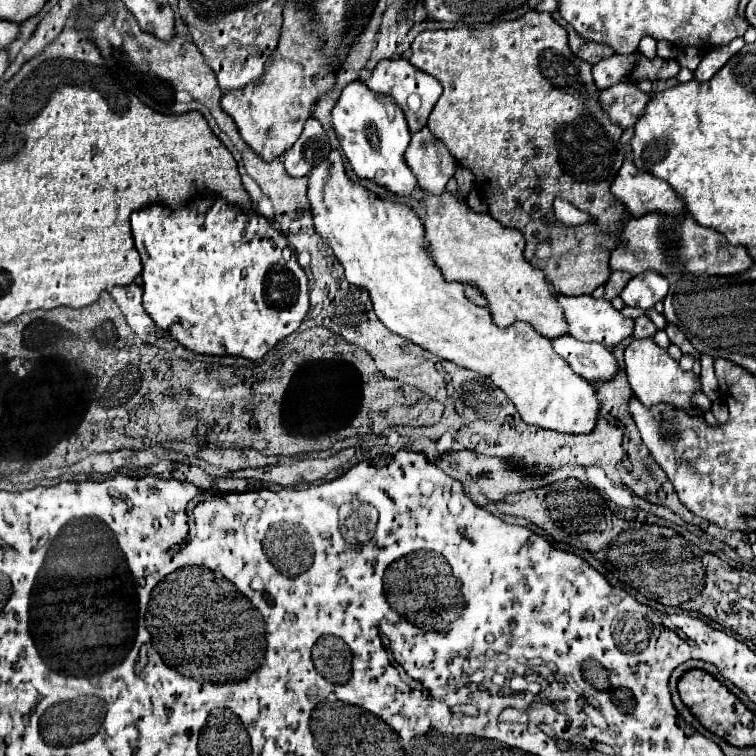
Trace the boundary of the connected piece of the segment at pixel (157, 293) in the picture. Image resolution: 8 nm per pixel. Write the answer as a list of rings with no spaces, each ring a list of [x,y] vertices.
[[[203,192],[185,208],[149,204],[131,214],[131,228],[143,262],[143,308],[185,348],[199,354],[259,360],[303,322],[309,310],[307,276],[283,232],[257,210],[241,210]]]

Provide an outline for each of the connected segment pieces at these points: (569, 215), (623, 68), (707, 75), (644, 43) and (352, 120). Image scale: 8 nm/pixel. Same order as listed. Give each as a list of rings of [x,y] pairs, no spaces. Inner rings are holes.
[[[561,198],[555,200],[555,216],[557,216],[559,222],[569,224],[569,226],[575,226],[575,224],[581,224],[581,222],[589,220],[589,216],[585,216],[585,212],[577,210],[571,202],[561,200]]]
[[[613,54],[611,58],[597,62],[593,66],[593,78],[595,78],[597,88],[605,90],[613,84],[629,80],[633,68],[637,66],[637,60],[639,60],[639,56],[617,56],[617,54]]]
[[[737,38],[737,40],[731,40],[727,46],[721,46],[721,48],[713,48],[711,52],[707,52],[699,64],[699,68],[695,70],[695,80],[699,82],[707,82],[715,76],[717,70],[721,70],[725,66],[725,62],[737,54],[741,48],[745,46],[743,38]]]
[[[645,36],[645,38],[641,40],[641,44],[639,44],[639,50],[643,52],[645,58],[655,58],[655,56],[657,56],[657,42],[655,42],[653,38]]]
[[[353,82],[345,86],[339,102],[331,112],[331,120],[343,152],[359,178],[373,180],[375,184],[387,188],[397,196],[409,196],[417,188],[417,180],[405,162],[405,150],[411,142],[411,132],[399,104],[389,98],[389,114],[381,96],[371,92],[363,82]]]

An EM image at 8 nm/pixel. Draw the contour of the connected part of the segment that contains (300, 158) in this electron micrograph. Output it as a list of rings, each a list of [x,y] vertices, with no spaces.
[[[309,118],[299,140],[285,152],[283,164],[289,176],[301,178],[307,176],[317,164],[321,164],[321,160],[329,156],[329,152],[331,152],[329,136],[325,134],[321,122]]]

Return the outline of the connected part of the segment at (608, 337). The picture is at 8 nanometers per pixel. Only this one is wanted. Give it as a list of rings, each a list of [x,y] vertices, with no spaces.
[[[559,296],[561,306],[565,310],[565,320],[569,324],[569,334],[577,340],[585,340],[585,342],[599,342],[605,344],[607,348],[615,348],[619,342],[623,342],[625,338],[633,336],[633,326],[635,320],[623,316],[619,310],[613,308],[613,304],[605,298],[593,298],[593,296],[577,296],[577,298],[567,298],[567,296]]]

